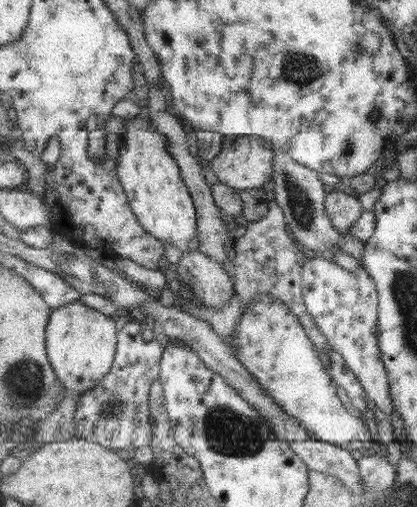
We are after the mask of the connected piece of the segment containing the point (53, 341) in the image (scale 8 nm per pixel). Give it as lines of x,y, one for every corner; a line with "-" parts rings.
80,300
53,310
46,334
48,358
61,382
73,393
83,395
92,390
112,370
119,343
115,321

